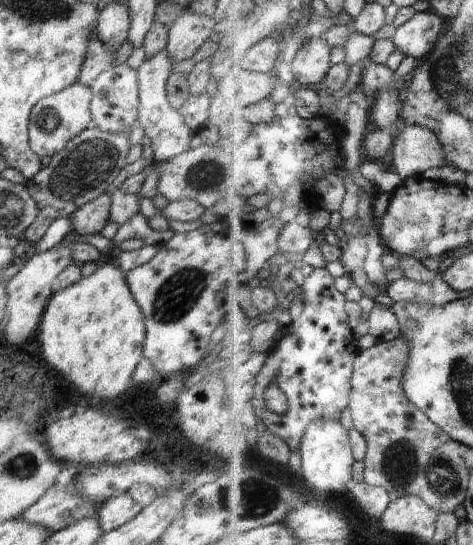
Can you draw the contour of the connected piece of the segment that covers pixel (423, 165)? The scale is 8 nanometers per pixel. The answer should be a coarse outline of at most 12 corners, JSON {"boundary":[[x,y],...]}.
{"boundary":[[409,126],[397,138],[395,164],[407,180],[445,166],[435,132]]}

